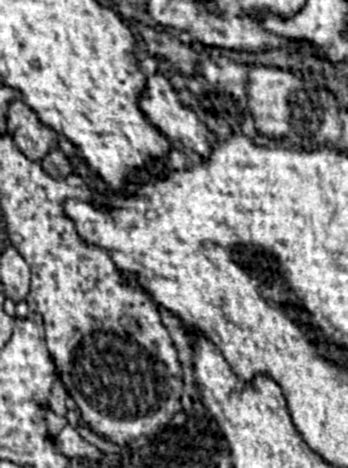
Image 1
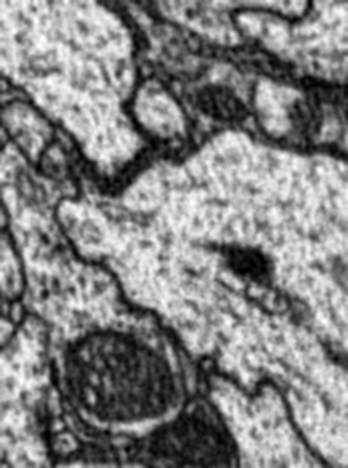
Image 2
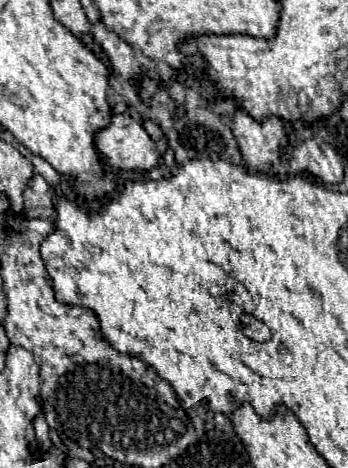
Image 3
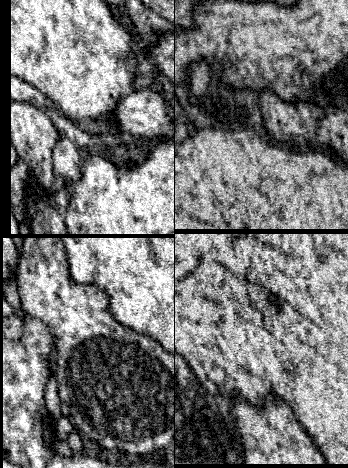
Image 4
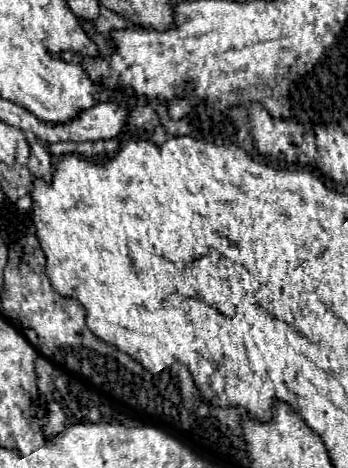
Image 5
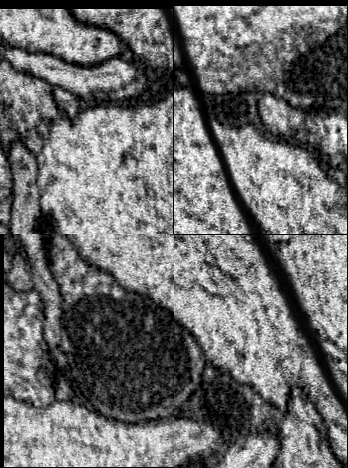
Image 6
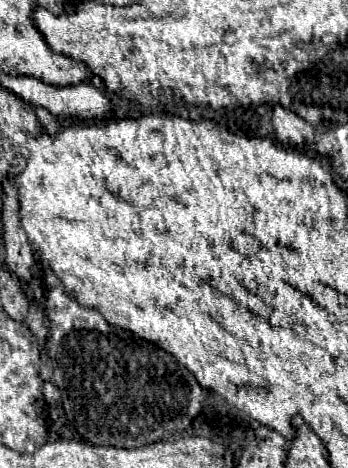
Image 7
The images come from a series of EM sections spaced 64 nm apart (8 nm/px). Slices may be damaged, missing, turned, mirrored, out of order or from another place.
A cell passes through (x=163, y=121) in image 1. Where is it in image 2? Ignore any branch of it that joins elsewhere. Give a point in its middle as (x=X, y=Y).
(x=158, y=113)

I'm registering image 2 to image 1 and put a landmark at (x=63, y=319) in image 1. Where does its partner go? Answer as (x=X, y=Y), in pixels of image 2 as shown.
(x=64, y=327)

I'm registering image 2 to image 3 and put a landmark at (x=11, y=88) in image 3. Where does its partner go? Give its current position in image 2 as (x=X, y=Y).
(x=32, y=50)

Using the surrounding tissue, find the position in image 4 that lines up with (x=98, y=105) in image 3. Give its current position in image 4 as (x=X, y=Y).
(x=132, y=76)

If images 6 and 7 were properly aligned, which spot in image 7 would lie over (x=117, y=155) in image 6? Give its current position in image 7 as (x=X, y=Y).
(x=100, y=179)

